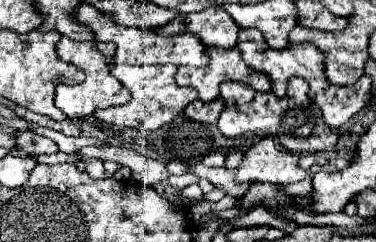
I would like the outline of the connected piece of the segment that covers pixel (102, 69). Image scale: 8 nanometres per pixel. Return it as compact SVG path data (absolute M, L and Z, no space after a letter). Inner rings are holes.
M61 38L57 44L57 56L69 64L75 64L77 68L85 70L87 78L83 84L79 86L65 86L59 84L57 86L57 96L55 96L55 106L59 110L63 110L69 118L83 118L93 114L97 108L107 108L107 106L123 106L129 102L129 90L125 90L125 86L111 76L111 68L113 64L113 54L115 54L115 46L113 44L105 44L105 42L73 42L69 38Z

